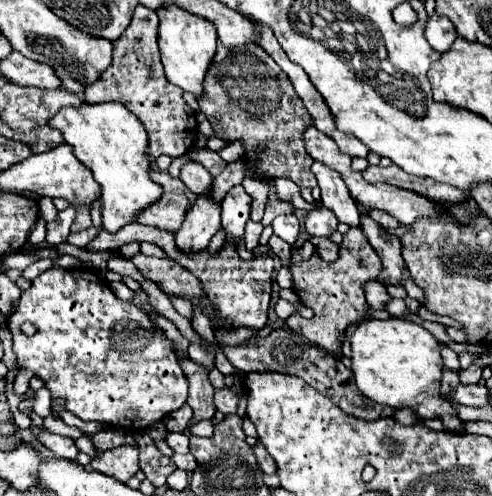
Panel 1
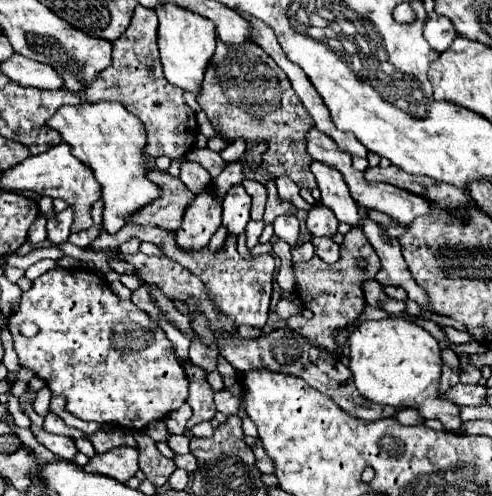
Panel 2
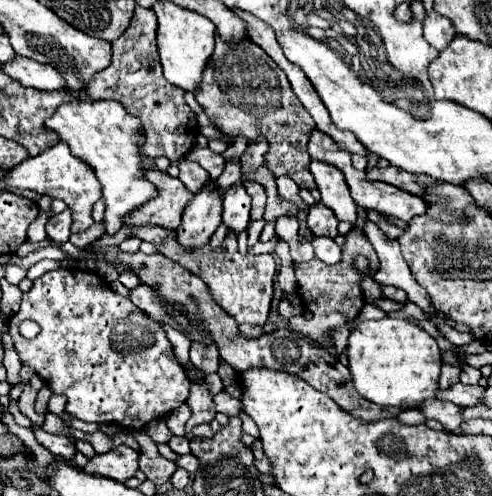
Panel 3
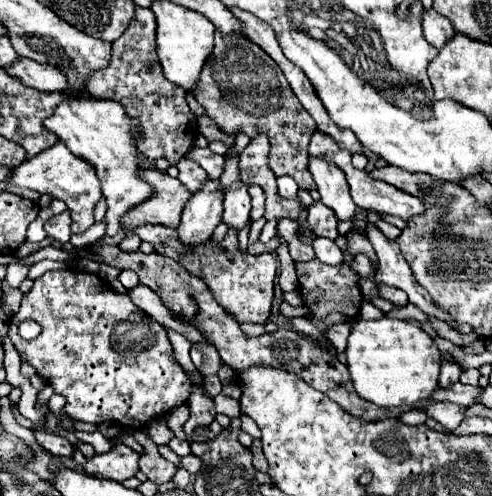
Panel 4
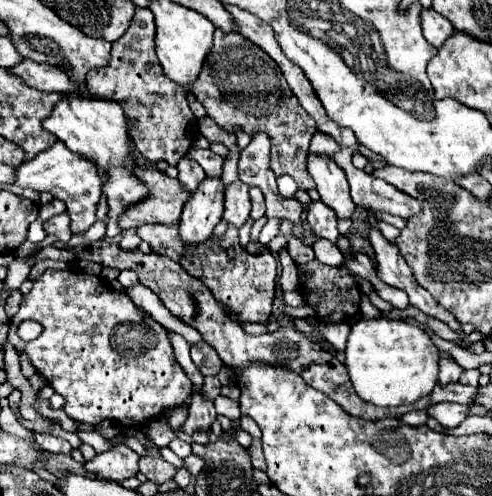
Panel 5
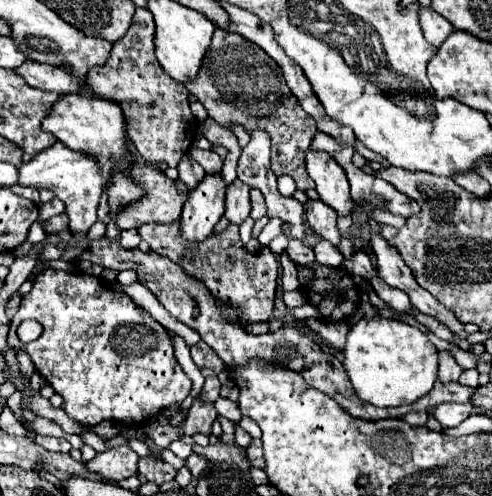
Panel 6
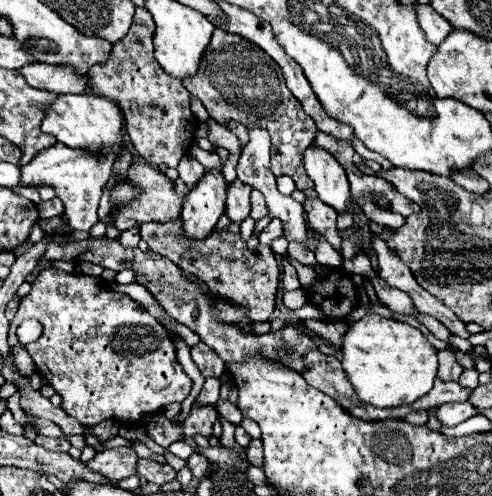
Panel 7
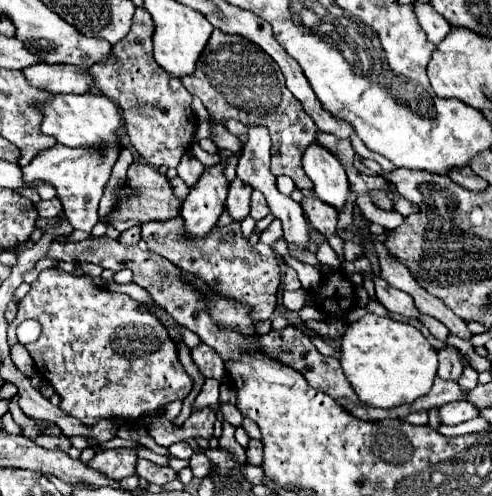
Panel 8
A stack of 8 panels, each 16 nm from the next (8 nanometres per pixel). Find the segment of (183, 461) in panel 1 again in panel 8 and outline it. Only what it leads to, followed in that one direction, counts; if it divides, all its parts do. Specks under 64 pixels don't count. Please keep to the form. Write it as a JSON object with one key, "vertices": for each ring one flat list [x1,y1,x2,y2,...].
{"vertices":[[194,454,190,458,190,468,194,472,196,478,206,478,210,474,210,468,212,468,212,462,206,454]]}

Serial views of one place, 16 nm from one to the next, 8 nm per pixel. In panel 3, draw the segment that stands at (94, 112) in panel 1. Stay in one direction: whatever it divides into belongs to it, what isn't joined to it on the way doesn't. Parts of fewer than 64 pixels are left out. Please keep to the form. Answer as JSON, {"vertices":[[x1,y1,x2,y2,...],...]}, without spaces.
{"vertices":[[80,100,78,104,64,104,44,122,46,128,56,132,74,156,88,162,96,178,102,184,102,196,106,200,104,224,106,233,116,234,122,228,122,218,134,208,156,196,156,188,142,178,144,166,140,156,140,144,144,142,140,120,130,116,120,102,110,100]]}

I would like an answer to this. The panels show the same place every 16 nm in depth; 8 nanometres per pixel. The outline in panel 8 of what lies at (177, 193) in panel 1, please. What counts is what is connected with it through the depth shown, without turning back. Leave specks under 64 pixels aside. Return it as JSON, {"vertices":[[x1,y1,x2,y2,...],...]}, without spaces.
{"vertices":[[134,160,132,166,128,168,128,174,126,174,126,182,128,186,134,190,134,194,128,198,128,200,120,200,112,206,110,214,104,218,110,226,114,226,116,230,124,232,128,228,132,228,134,224,144,224,144,222,150,222,150,220,168,220,172,216,178,216,178,208,180,208,180,200,172,194,170,190,170,184,168,184,168,178,166,176,160,176,156,168,144,164,144,162,138,162]]}

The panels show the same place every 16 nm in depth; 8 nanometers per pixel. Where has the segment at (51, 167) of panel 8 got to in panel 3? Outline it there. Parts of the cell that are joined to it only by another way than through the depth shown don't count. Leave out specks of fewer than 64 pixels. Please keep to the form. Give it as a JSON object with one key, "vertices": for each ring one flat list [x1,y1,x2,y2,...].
{"vertices":[[58,142,56,146,40,152,34,158,26,158,22,164,10,170,4,184,28,188,38,194,48,194,52,198,64,200,72,210,72,232,84,232,94,224,92,206,100,200,100,182,96,180,96,174,88,168,88,164,84,164,84,160,76,160,76,156,72,156,70,148,64,142]]}

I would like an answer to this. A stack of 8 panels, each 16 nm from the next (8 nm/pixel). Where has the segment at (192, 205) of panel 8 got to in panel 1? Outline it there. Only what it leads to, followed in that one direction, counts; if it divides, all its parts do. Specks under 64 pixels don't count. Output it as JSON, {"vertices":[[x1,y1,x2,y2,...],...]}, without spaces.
{"vertices":[[208,194,196,198,196,206,188,208,180,230,176,232,176,246,182,252,200,252,220,228,220,204]]}

